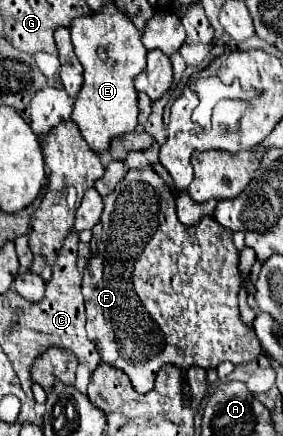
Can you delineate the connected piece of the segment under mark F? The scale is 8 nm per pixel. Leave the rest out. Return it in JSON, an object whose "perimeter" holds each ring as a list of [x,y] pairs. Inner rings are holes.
{"perimeter":[[[140,166],[134,170],[128,170],[126,178],[122,182],[118,182],[118,186],[114,188],[112,194],[108,194],[104,198],[104,212],[100,222],[92,228],[92,260],[88,264],[88,268],[84,270],[84,278],[82,278],[82,294],[86,300],[86,332],[88,338],[96,344],[102,362],[112,364],[116,368],[120,368],[122,372],[126,372],[132,380],[134,390],[138,390],[140,394],[146,394],[152,390],[154,386],[154,378],[158,374],[158,370],[166,364],[176,364],[182,368],[188,366],[200,366],[200,368],[216,368],[220,362],[230,360],[234,366],[244,364],[254,360],[260,354],[260,342],[254,334],[252,326],[246,326],[240,318],[240,310],[238,310],[238,290],[240,290],[240,276],[238,276],[238,250],[232,244],[232,230],[226,230],[226,226],[222,226],[220,222],[214,222],[214,216],[204,216],[200,220],[200,224],[196,226],[182,226],[176,218],[176,206],[174,206],[174,196],[170,192],[170,188],[164,184],[164,180],[152,170],[152,166]],[[118,248],[142,248],[140,254],[124,254]]]}

